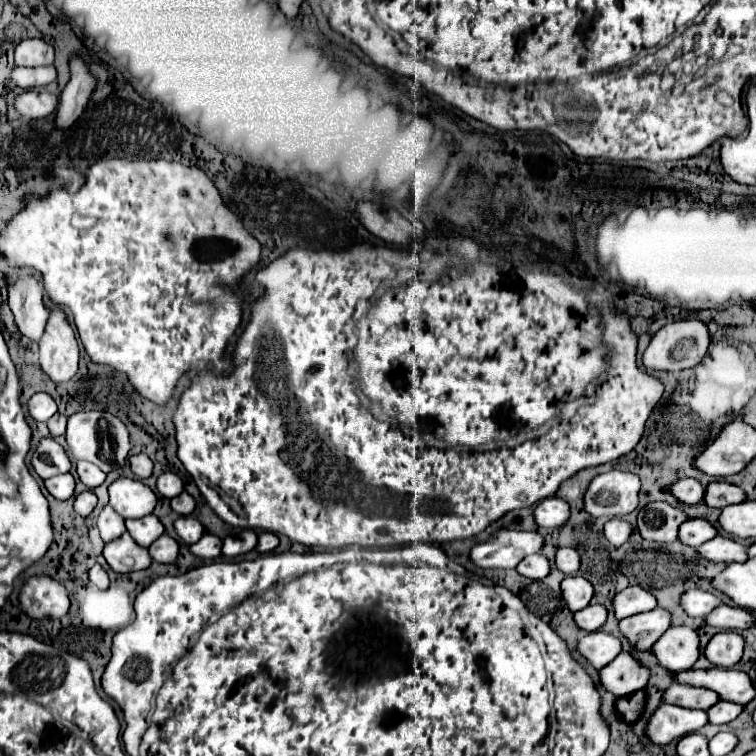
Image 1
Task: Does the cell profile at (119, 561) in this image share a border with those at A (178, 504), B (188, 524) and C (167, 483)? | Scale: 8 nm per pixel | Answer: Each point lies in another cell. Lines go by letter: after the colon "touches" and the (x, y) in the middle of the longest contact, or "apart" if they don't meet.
A: apart
B: apart
C: apart

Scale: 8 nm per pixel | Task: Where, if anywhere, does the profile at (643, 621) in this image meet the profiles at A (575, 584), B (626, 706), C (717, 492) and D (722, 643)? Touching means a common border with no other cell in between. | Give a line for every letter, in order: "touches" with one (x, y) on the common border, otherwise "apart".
A: apart
B: apart
C: apart
D: apart

